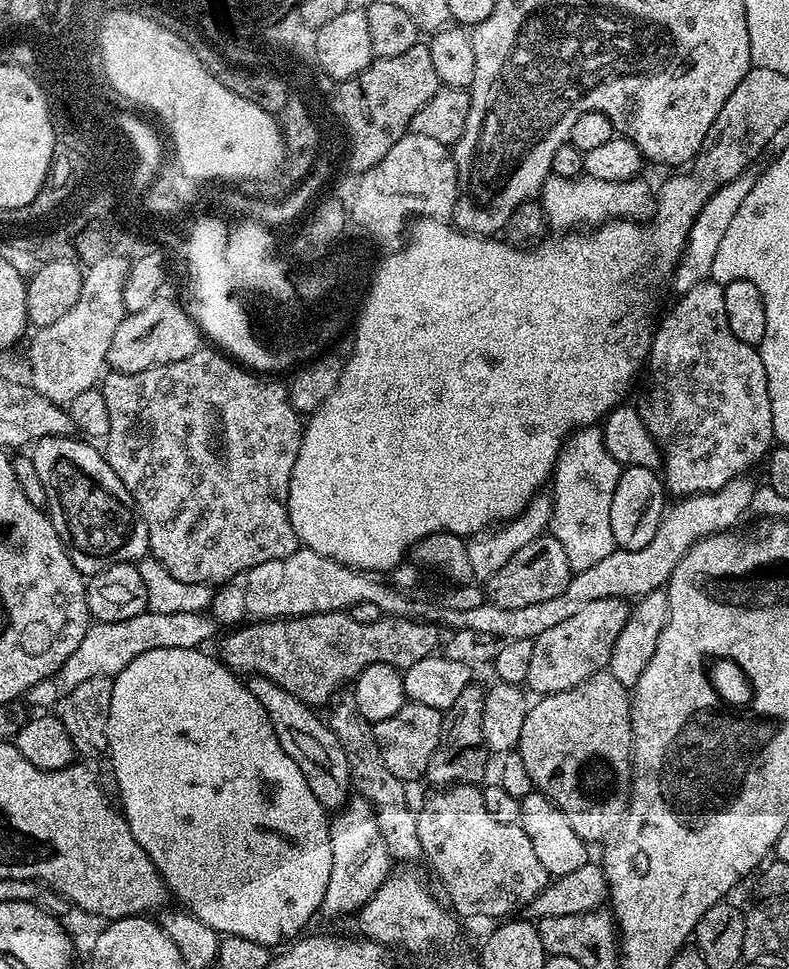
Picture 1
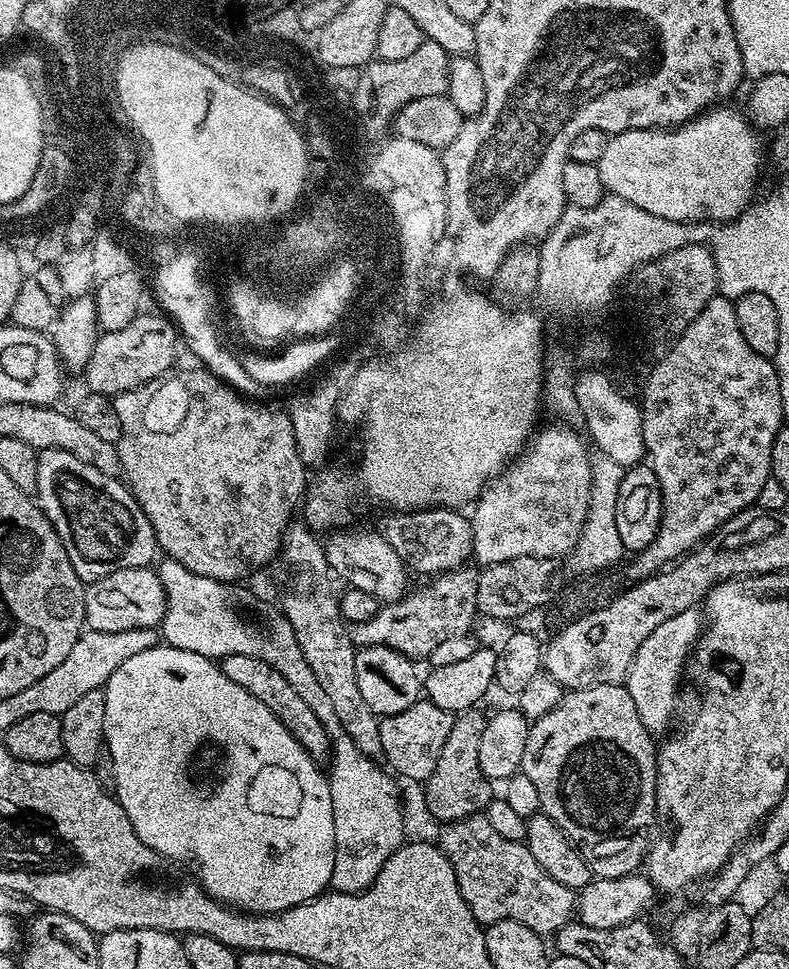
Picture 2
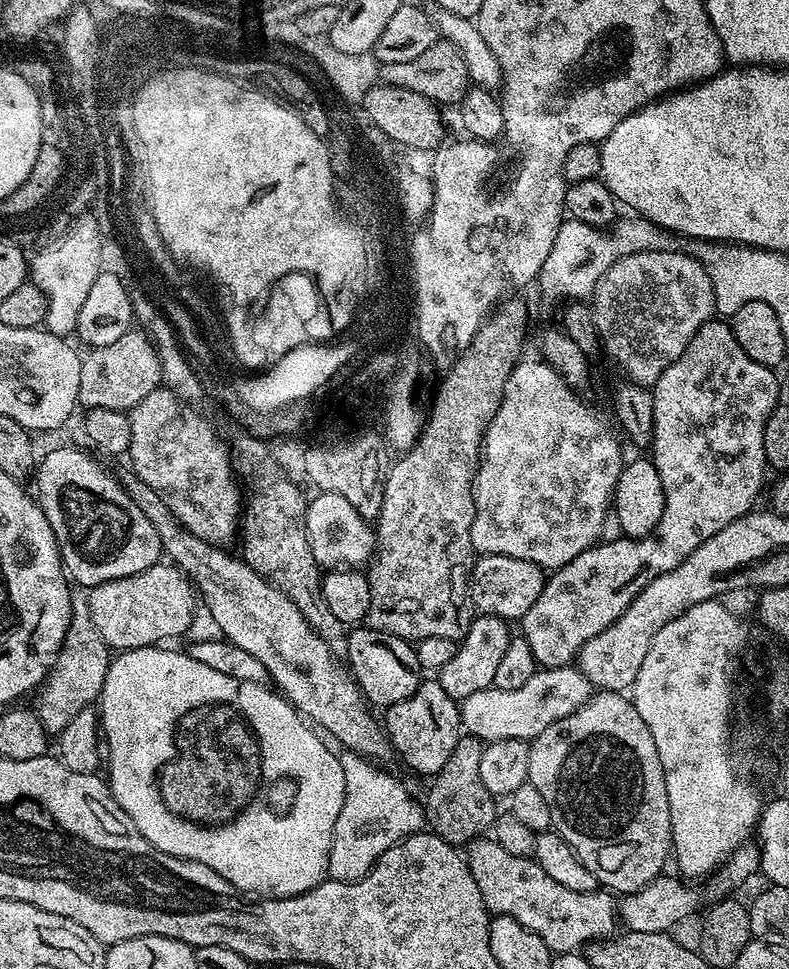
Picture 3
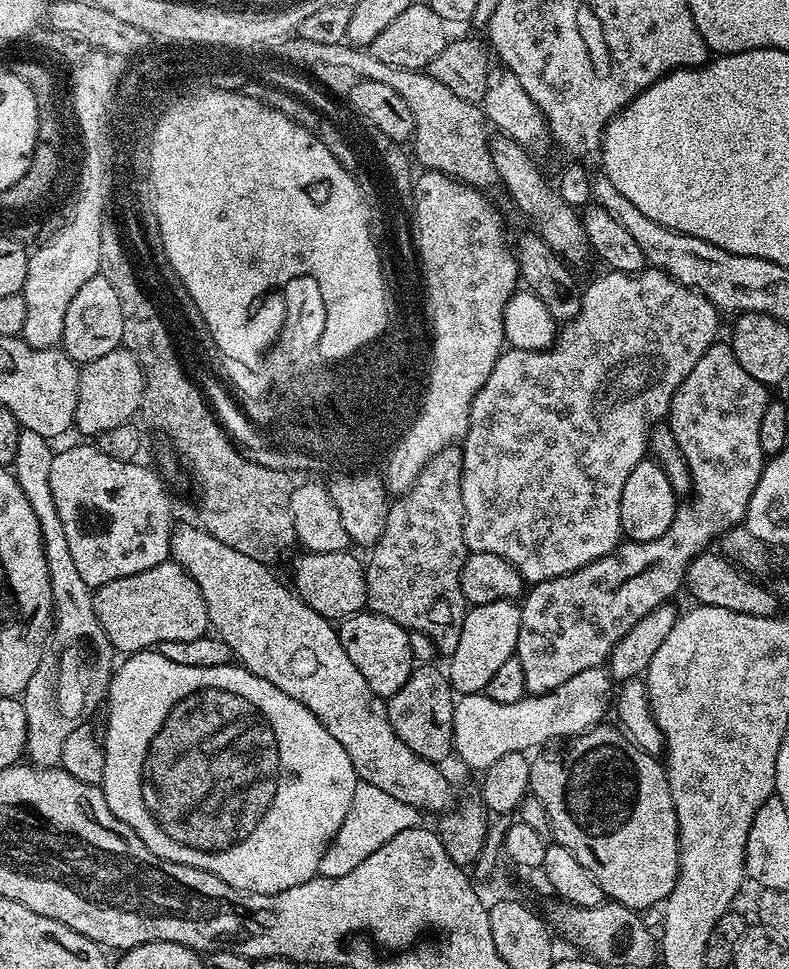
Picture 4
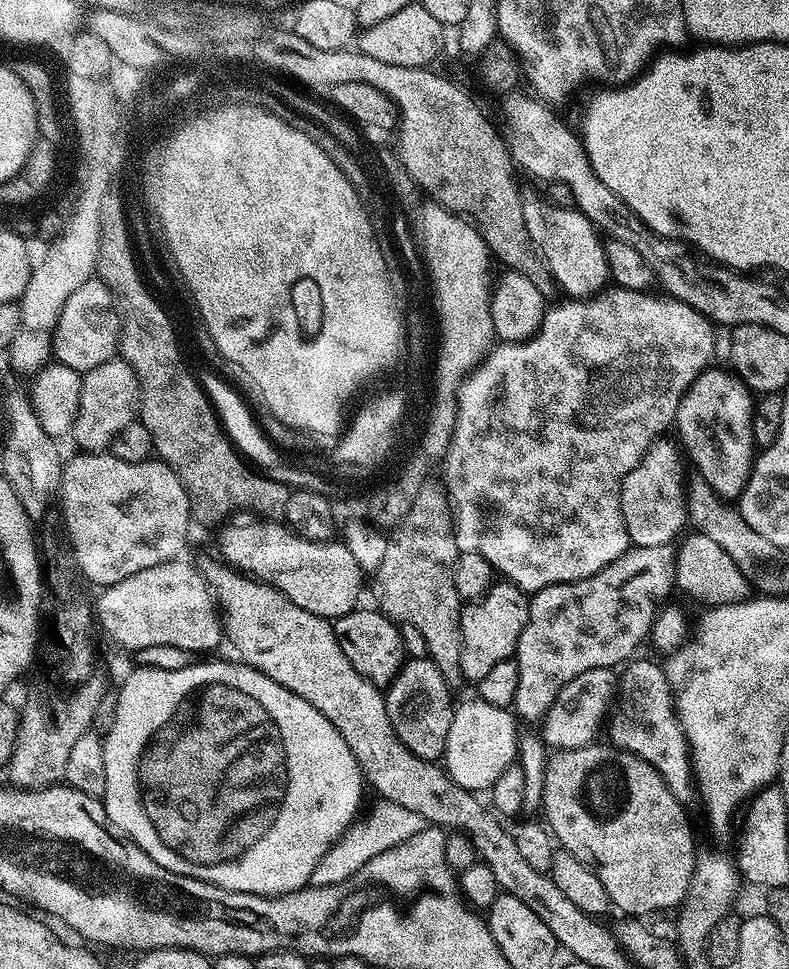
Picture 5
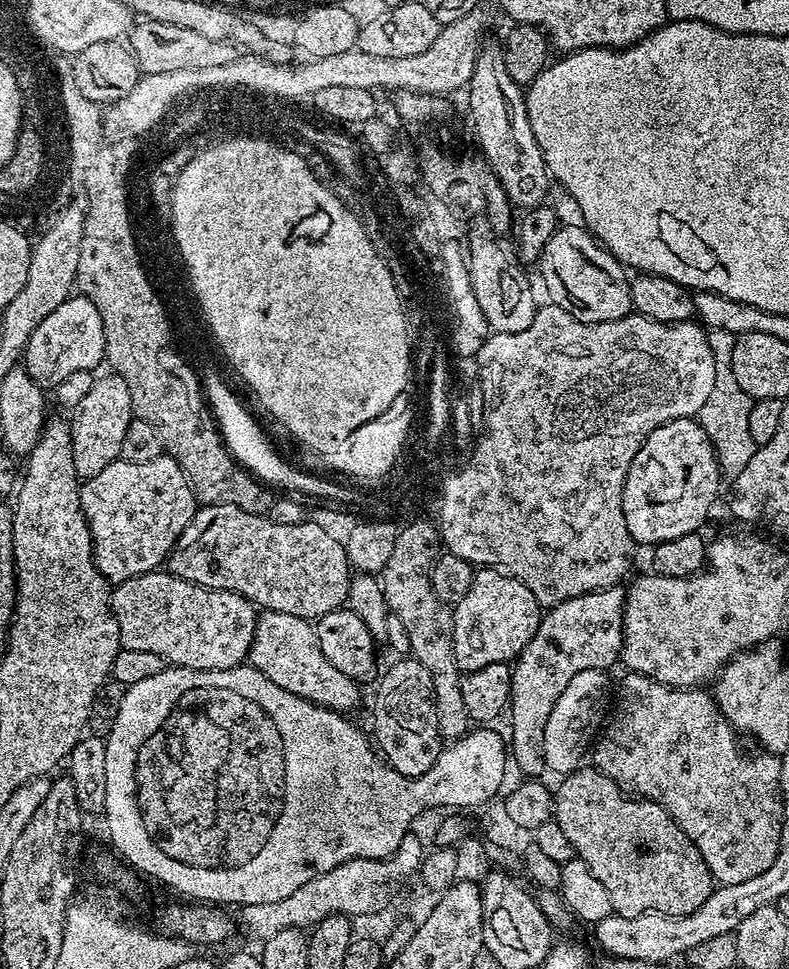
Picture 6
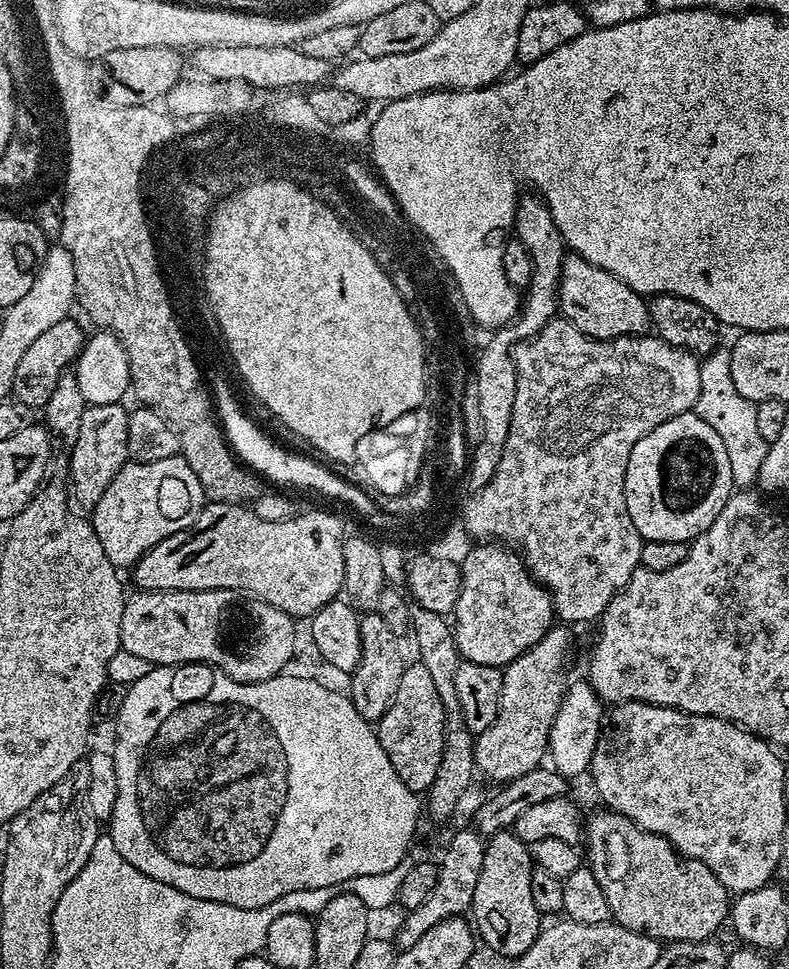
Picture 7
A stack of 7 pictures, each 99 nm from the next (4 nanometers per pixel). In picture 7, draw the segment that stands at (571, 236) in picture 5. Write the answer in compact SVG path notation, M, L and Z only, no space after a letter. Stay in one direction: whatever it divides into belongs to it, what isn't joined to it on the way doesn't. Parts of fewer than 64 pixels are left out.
M565 255L560 275L558 308L563 319L595 340L613 340L619 336L638 336L650 328L645 297L614 274L594 266L581 256Z

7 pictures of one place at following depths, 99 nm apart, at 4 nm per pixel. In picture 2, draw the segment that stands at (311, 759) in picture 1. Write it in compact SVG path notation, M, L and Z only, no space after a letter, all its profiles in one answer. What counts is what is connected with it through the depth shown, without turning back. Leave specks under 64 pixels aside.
M229 655L221 659L220 665L230 682L238 682L242 690L254 694L254 698L258 698L262 706L270 709L270 714L274 714L274 718L278 718L278 722L282 722L282 726L290 730L292 737L308 751L309 756L321 758L320 756L329 755L330 738L326 734L324 723L320 721L318 714L314 714L314 710L310 710L310 706L306 706L298 690L294 690L294 686L290 686L290 682L286 682L286 678L282 678L282 674L278 674L275 668L252 655Z

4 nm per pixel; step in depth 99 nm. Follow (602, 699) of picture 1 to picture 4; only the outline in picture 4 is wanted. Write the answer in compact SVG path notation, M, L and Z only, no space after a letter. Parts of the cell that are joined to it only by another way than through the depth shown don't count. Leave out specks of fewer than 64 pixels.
M600 722L595 727L588 729L587 732L565 739L555 746L545 747L543 751L536 754L541 754L541 756L533 755L531 757L530 792L546 808L546 814L549 815L551 824L551 835L554 837L555 843L566 846L566 850L570 850L570 854L574 854L574 858L578 858L578 862L582 862L582 866L586 866L586 870L590 870L590 874L602 886L605 897L609 901L633 910L645 910L644 908L652 908L655 904L656 907L663 905L664 901L668 899L668 895L674 890L676 879L678 878L680 870L680 835L678 834L678 818L674 814L674 798L670 794L665 765L661 761L659 764L656 761L659 759L653 753L642 750L619 727L613 726L611 728L606 723Z

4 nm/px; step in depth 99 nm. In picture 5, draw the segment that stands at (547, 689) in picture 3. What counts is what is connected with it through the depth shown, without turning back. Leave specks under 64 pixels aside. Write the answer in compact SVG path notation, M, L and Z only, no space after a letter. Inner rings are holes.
M611 668L586 670L586 674L579 674L573 681L570 681L543 716L542 739L547 747L552 750L565 750L584 748L593 743L599 737L596 735L602 732L602 725L609 715L610 705L613 703L617 688L618 676ZM471 698L465 704L457 703L452 714L450 734L446 738L446 746L442 757L442 768L447 773L448 779L457 784L459 788L465 788L467 792L480 794L480 791L491 789L493 782L517 759L518 732L512 722L514 716L507 708L490 706L485 700ZM600 723L602 723L601 728Z

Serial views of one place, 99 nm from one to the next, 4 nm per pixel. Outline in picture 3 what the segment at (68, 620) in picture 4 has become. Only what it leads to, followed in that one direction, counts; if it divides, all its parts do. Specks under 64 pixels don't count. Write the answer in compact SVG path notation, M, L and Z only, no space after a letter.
M83 591L72 592L72 617L70 626L64 635L58 658L51 672L40 685L34 711L49 734L59 734L74 714L83 708L95 705L104 689L106 674L110 663L110 649L107 642L98 634L98 626L94 626L94 618L90 618L88 598Z

